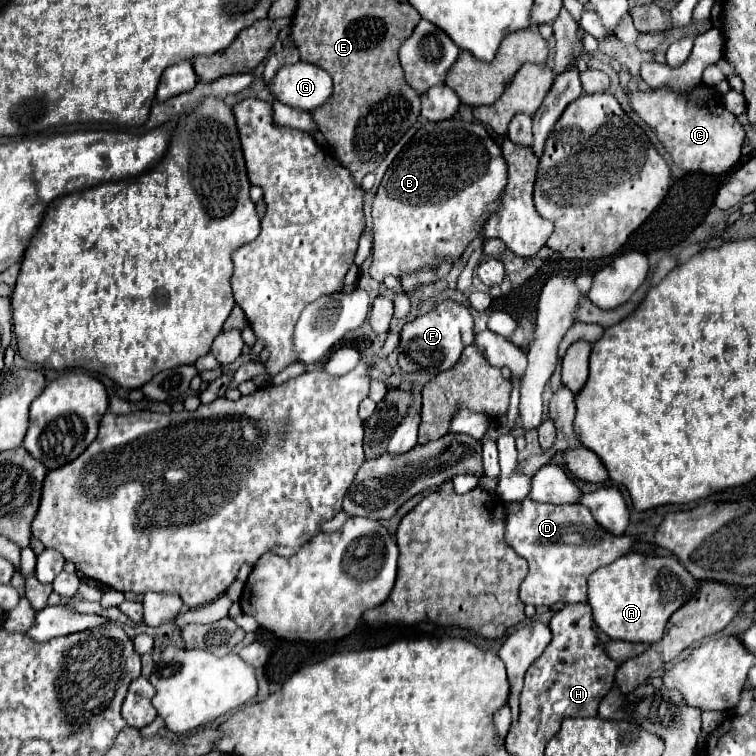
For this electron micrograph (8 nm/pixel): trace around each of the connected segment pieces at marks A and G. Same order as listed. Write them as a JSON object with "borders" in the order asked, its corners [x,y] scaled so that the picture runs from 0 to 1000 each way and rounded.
{"borders":[[[[827,733],[811,746],[803,746],[792,751],[779,765],[779,799],[784,804],[784,820],[792,833],[798,833],[811,847],[827,847],[827,849],[853,849],[864,852],[877,844],[877,833],[888,812],[901,804],[909,794],[917,791],[922,783],[925,767],[919,767],[906,749],[896,738],[874,738],[874,735],[851,735],[851,733]]],[[[393,82],[372,87],[353,111],[353,119],[369,135],[411,148],[435,132],[440,108],[427,90],[409,82]]]]}

